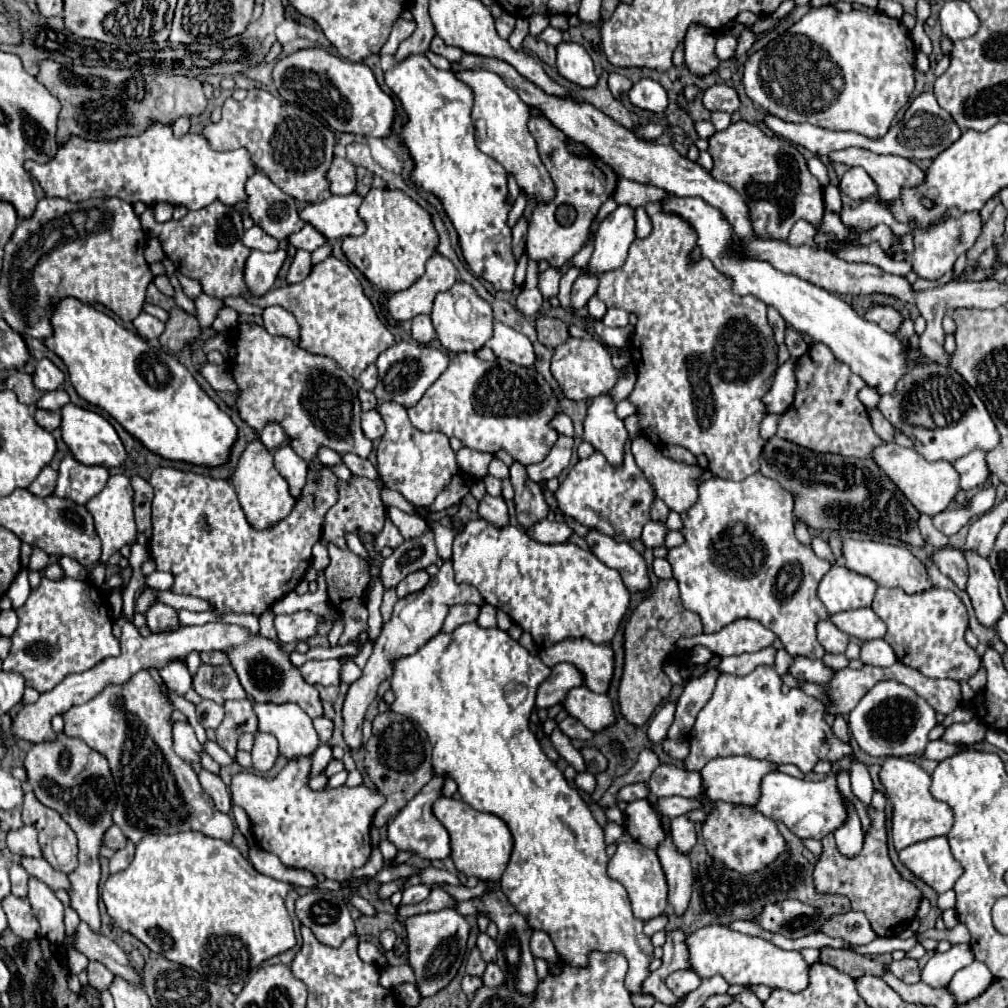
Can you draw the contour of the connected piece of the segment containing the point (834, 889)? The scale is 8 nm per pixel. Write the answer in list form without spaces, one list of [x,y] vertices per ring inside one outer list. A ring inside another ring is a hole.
[[[869,808],[871,828],[865,836],[865,844],[859,856],[845,858],[835,846],[833,834],[823,838],[825,852],[819,856],[815,866],[815,886],[823,894],[843,894],[851,900],[851,908],[863,912],[869,918],[871,928],[877,936],[899,936],[905,928],[911,926],[917,906],[921,902],[921,892],[907,880],[903,880],[887,854],[887,830],[885,814]]]

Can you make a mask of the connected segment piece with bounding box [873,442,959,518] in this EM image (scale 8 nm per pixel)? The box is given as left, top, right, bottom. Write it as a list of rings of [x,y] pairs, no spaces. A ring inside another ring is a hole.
[[[895,442],[883,444],[873,450],[873,460],[879,464],[879,468],[897,484],[897,488],[907,496],[907,500],[927,516],[935,516],[955,500],[959,492],[959,474],[953,468],[951,462],[939,460],[939,462],[927,462],[919,452],[911,448],[901,448]]]

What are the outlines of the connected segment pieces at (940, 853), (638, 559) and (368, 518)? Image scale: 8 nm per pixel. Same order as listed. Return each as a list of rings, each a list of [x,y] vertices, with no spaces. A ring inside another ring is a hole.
[[[943,836],[917,842],[901,850],[899,860],[937,894],[951,890],[957,878],[963,874],[963,868],[953,858],[947,838]]]
[[[589,530],[585,540],[587,540],[591,552],[605,566],[619,570],[623,584],[627,586],[629,592],[645,592],[651,586],[649,570],[647,570],[643,556],[637,550],[633,550],[629,544],[617,542],[611,536],[601,534],[599,530]]]
[[[351,474],[351,478],[347,482],[339,480],[339,502],[327,512],[321,538],[325,542],[335,542],[337,546],[345,548],[345,538],[343,538],[345,532],[355,532],[357,536],[365,534],[365,532],[373,532],[377,536],[383,528],[383,522],[385,522],[385,508],[381,502],[377,482]]]

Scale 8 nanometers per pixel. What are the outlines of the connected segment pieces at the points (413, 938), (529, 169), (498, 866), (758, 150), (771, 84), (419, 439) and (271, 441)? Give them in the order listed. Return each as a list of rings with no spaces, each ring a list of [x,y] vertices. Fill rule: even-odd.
[[[443,908],[437,912],[417,914],[405,920],[407,930],[407,948],[409,948],[409,964],[415,970],[417,988],[421,996],[431,996],[445,988],[457,974],[461,960],[465,956],[469,924],[455,908]]]
[[[463,70],[457,74],[459,80],[469,84],[475,94],[475,106],[473,106],[473,122],[483,118],[487,126],[487,138],[479,142],[479,150],[495,158],[507,174],[511,174],[517,180],[517,186],[521,192],[535,200],[535,204],[549,204],[555,198],[555,184],[543,166],[535,140],[527,130],[529,122],[529,106],[511,90],[497,74],[487,70]]]
[[[443,796],[433,804],[433,812],[435,812],[437,820],[449,832],[451,860],[453,860],[455,868],[459,872],[463,872],[465,876],[475,876],[477,880],[489,880],[489,882],[501,880],[501,874],[507,868],[511,850],[513,850],[513,838],[511,838],[507,824],[493,814],[473,810],[463,800],[443,798]]]
[[[735,122],[709,138],[709,154],[715,162],[711,176],[733,186],[743,196],[759,238],[785,240],[797,220],[807,220],[813,226],[823,222],[823,186],[809,172],[805,158],[787,140],[769,138],[753,124]]]
[[[833,6],[813,8],[765,48],[749,54],[743,64],[743,88],[753,104],[785,122],[809,122],[827,130],[849,130],[867,138],[883,138],[893,116],[913,94],[915,44],[901,20],[889,18],[879,10],[851,10],[843,14]]]
[[[383,402],[379,412],[385,420],[387,432],[377,446],[377,470],[387,488],[397,490],[405,500],[415,506],[433,504],[435,496],[447,486],[453,474],[459,472],[455,452],[449,446],[449,438],[441,432],[419,432],[411,426],[407,410],[395,402]]]
[[[269,422],[269,424],[261,430],[261,442],[263,442],[269,450],[279,448],[285,440],[287,440],[287,434],[285,434],[285,430],[283,430],[277,422]]]

